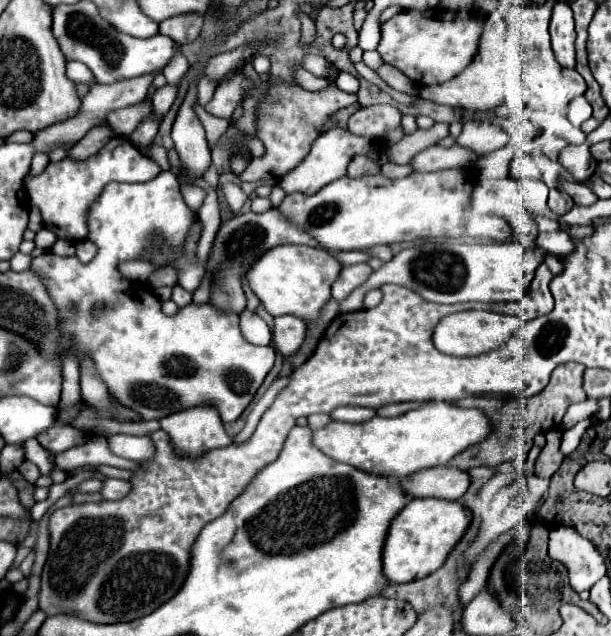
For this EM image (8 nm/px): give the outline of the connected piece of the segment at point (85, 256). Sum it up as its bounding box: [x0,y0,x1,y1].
[76,240,96,264]

